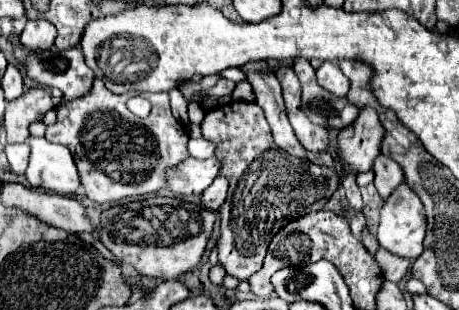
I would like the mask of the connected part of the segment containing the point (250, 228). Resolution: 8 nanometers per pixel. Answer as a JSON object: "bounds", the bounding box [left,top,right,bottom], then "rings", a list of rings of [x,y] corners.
{"bounds":[203,102,339,280],"rings":[[[229,102],[205,112],[203,136],[217,144],[221,174],[229,178],[229,194],[219,210],[221,238],[217,244],[219,262],[237,280],[249,280],[261,270],[269,240],[291,220],[321,210],[339,186],[333,170],[317,164],[303,164],[299,158],[281,152],[273,142],[271,128],[255,102]]]}

